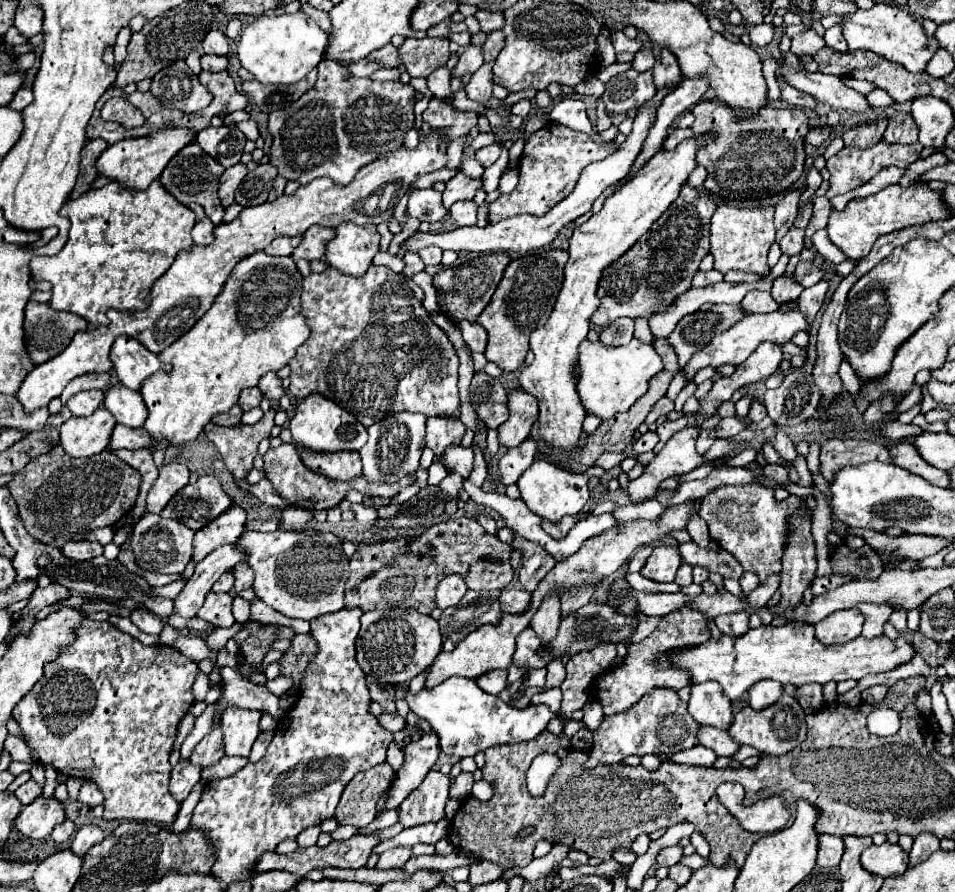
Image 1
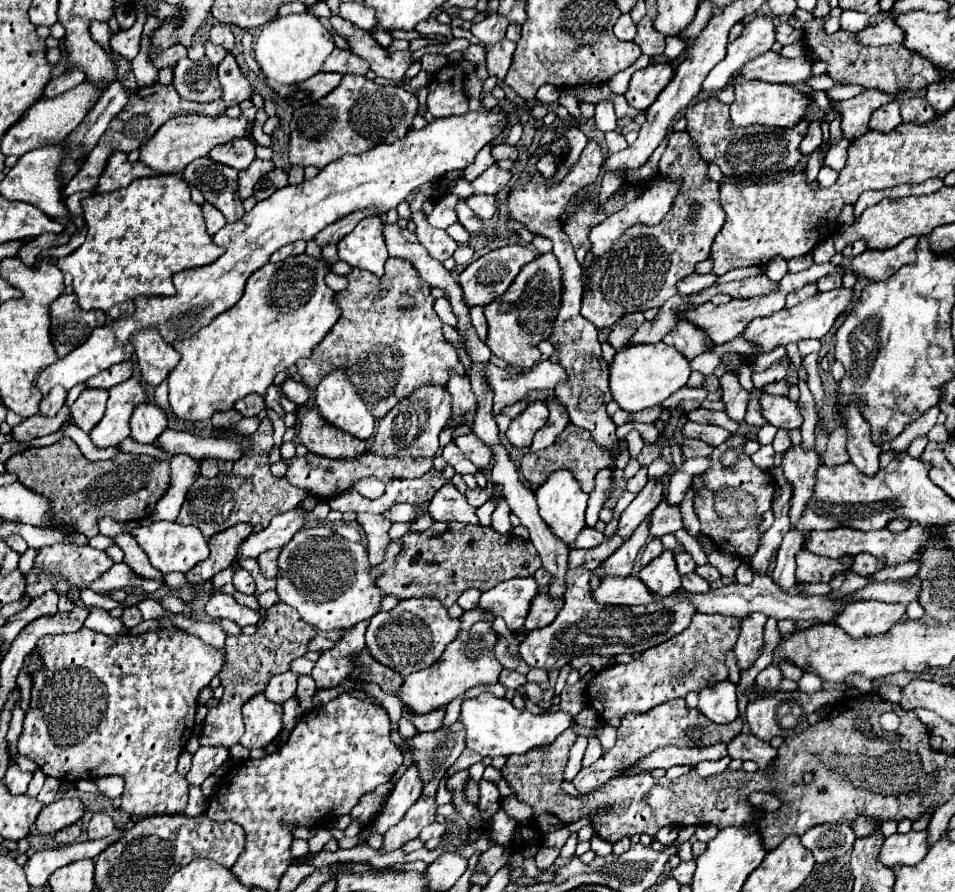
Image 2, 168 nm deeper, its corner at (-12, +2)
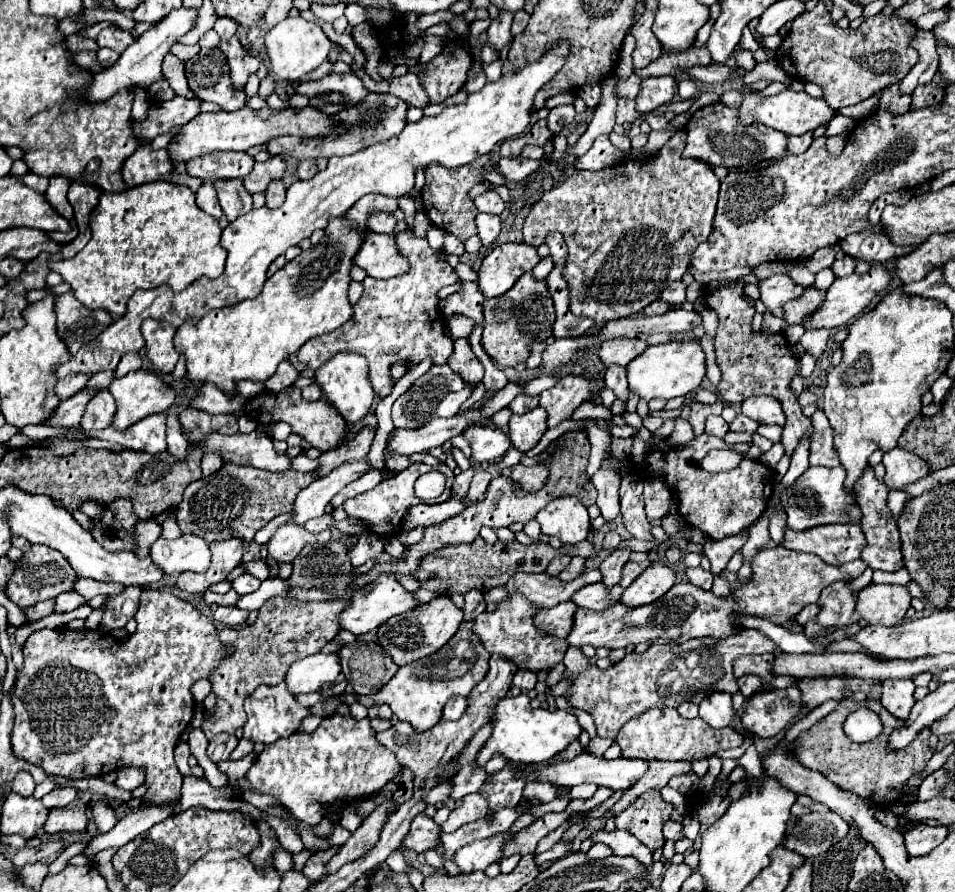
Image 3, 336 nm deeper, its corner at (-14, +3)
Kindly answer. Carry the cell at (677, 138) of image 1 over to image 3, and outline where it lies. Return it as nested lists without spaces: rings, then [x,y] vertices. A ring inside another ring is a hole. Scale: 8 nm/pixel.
[[[680,130],[656,154],[634,162],[624,160],[624,164],[598,172],[580,170],[568,176],[560,186],[544,192],[532,206],[522,228],[524,242],[528,246],[540,246],[552,232],[560,232],[564,236],[568,246],[564,280],[570,290],[572,314],[588,316],[598,326],[610,320],[634,316],[658,300],[660,292],[668,284],[684,276],[692,250],[696,250],[696,246],[712,232],[720,190],[720,180],[708,164],[682,158],[684,146],[686,130]]]

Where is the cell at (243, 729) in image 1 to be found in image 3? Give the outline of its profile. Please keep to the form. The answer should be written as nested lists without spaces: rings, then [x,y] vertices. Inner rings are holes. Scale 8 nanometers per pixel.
[[[280,682],[276,686],[256,688],[254,694],[250,694],[246,698],[244,708],[246,708],[246,714],[248,714],[248,722],[244,726],[244,736],[250,738],[252,742],[262,742],[262,744],[272,744],[280,738],[288,738],[290,734],[298,732],[302,720],[312,714],[310,708],[296,702],[296,696],[288,692],[284,682]]]

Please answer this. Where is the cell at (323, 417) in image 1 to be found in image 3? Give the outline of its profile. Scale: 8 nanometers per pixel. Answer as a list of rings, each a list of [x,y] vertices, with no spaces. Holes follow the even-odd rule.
[[[338,352],[320,370],[316,370],[316,382],[324,390],[328,402],[340,412],[346,422],[360,422],[370,412],[374,402],[374,390],[368,380],[368,362],[358,352]]]

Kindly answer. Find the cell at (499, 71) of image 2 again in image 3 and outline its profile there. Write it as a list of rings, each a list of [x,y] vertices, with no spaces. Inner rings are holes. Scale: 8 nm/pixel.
[[[498,12],[496,20],[492,20],[492,24],[490,24],[490,28],[488,28],[488,40],[490,40],[498,50],[502,50],[502,48],[506,46],[506,42],[512,38],[512,34],[510,34],[512,18],[514,18],[514,14],[510,14],[510,12]]]

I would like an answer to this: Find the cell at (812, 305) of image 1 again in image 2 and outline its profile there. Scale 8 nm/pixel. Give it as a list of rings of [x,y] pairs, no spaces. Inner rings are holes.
[[[836,273],[836,275],[826,275],[818,281],[818,293],[820,291],[830,291],[830,289],[838,289],[842,287],[842,273]]]

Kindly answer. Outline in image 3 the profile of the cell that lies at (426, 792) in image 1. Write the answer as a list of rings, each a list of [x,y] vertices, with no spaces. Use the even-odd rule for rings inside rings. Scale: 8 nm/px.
[[[418,814],[414,820],[412,820],[412,826],[410,826],[410,834],[404,838],[404,846],[414,850],[416,854],[422,854],[424,850],[434,850],[440,846],[440,832],[442,828],[432,820],[428,818],[426,814]]]

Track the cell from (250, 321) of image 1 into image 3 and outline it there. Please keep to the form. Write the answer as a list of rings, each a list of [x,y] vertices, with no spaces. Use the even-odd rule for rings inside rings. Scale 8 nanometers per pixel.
[[[340,216],[340,220],[328,224],[326,232],[328,236],[320,244],[270,276],[254,300],[212,310],[198,322],[186,320],[178,328],[176,348],[186,356],[188,378],[192,382],[198,382],[198,386],[212,382],[224,392],[236,392],[238,380],[264,382],[308,338],[332,332],[352,318],[348,302],[350,268],[360,250],[360,240],[364,240],[364,230],[356,228],[346,216]]]

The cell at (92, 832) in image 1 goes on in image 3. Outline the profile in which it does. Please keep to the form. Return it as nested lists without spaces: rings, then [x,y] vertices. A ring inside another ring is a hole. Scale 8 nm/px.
[[[90,800],[88,806],[92,808],[92,818],[94,818],[94,824],[98,826],[98,832],[108,832],[116,826],[116,814],[110,806],[110,800]]]

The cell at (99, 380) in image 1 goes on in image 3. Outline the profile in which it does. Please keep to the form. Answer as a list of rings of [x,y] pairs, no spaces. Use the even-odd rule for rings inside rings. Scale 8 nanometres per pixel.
[[[124,354],[118,368],[116,368],[116,378],[122,378],[132,370],[140,370],[140,366],[142,366],[140,354]]]

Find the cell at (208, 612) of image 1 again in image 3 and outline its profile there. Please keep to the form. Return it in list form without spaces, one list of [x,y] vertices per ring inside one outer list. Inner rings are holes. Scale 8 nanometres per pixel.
[[[210,606],[212,616],[216,622],[228,624],[230,628],[240,628],[242,624],[246,624],[248,620],[248,612],[246,610],[238,610],[236,606]]]

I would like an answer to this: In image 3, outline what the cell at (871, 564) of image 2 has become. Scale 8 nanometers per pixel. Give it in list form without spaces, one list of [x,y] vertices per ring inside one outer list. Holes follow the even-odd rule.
[[[868,468],[864,472],[864,476],[856,482],[854,486],[854,492],[856,492],[856,498],[858,498],[858,504],[860,504],[860,510],[862,510],[862,520],[860,520],[860,526],[862,526],[862,532],[866,536],[866,546],[862,548],[860,558],[872,568],[872,570],[884,570],[884,572],[896,572],[900,570],[904,564],[902,564],[902,542],[900,542],[900,533],[892,516],[892,512],[888,510],[886,506],[886,496],[888,496],[888,488],[882,486],[876,478],[874,478],[874,470]]]

